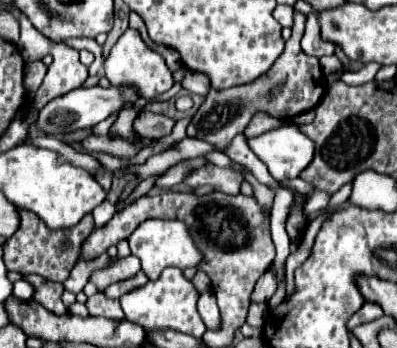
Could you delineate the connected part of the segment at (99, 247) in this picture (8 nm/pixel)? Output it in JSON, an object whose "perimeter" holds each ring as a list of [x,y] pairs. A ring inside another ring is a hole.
{"perimeter":[[[164,192],[160,196],[142,196],[132,204],[128,204],[126,208],[122,208],[120,212],[116,212],[114,218],[104,228],[96,228],[90,234],[88,242],[84,242],[82,260],[92,260],[104,254],[108,246],[128,238],[128,234],[132,234],[132,230],[136,230],[136,226],[148,218],[188,222],[188,228],[192,230],[192,236],[196,238],[196,244],[200,244],[200,250],[204,250],[206,258],[206,262],[202,262],[198,268],[212,278],[218,302],[230,304],[230,318],[236,318],[236,330],[238,330],[246,322],[254,284],[262,276],[262,272],[268,270],[274,258],[274,244],[270,240],[268,218],[264,218],[256,198],[244,194],[230,196],[224,192],[212,192],[204,196],[198,196],[194,192],[188,194]]]}

